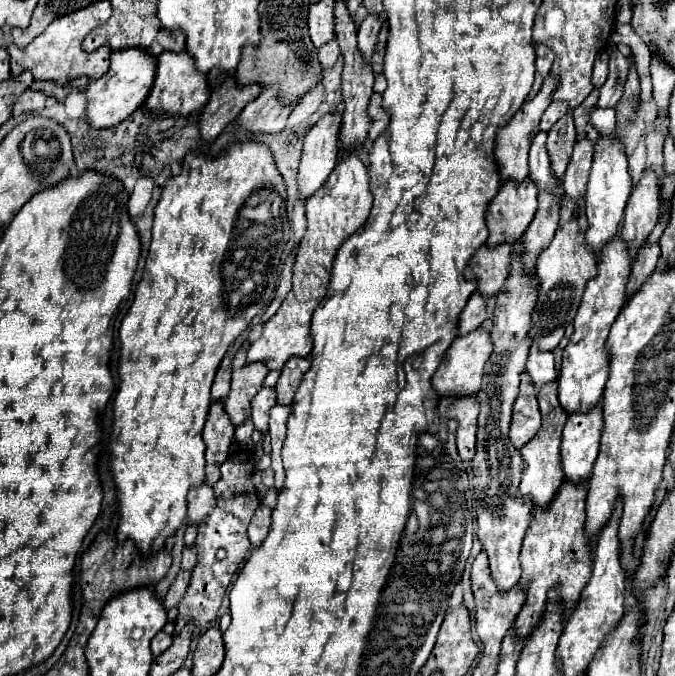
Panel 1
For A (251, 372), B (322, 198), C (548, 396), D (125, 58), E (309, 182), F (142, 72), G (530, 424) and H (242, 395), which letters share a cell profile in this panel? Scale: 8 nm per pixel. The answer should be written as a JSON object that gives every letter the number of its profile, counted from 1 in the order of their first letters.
{"A":1,"B":2,"C":3,"D":4,"E":5,"F":4,"G":6,"H":1}

